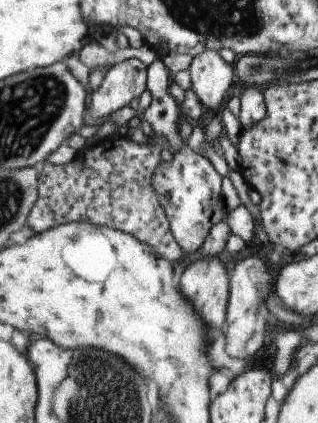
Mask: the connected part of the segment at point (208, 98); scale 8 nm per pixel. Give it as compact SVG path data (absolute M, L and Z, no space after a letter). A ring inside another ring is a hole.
M204 50L188 66L190 87L202 102L203 110L216 108L233 80L233 70L217 51Z

